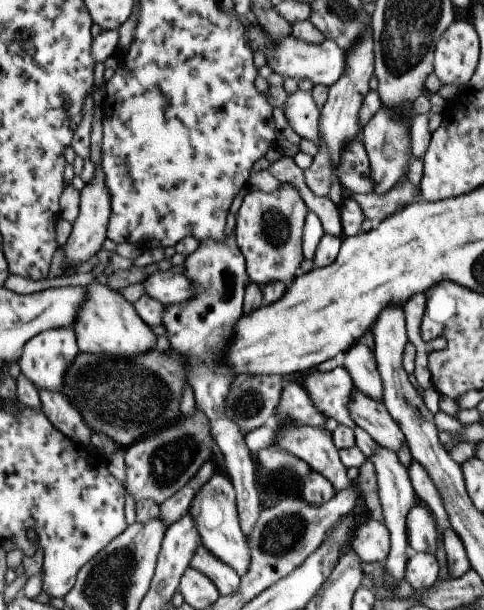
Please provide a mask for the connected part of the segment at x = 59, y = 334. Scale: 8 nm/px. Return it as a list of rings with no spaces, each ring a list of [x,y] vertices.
[[[71,326],[42,330],[23,343],[17,359],[19,372],[35,385],[38,390],[58,390],[62,383],[63,371],[71,364],[74,356],[80,352],[75,342],[75,333]]]

